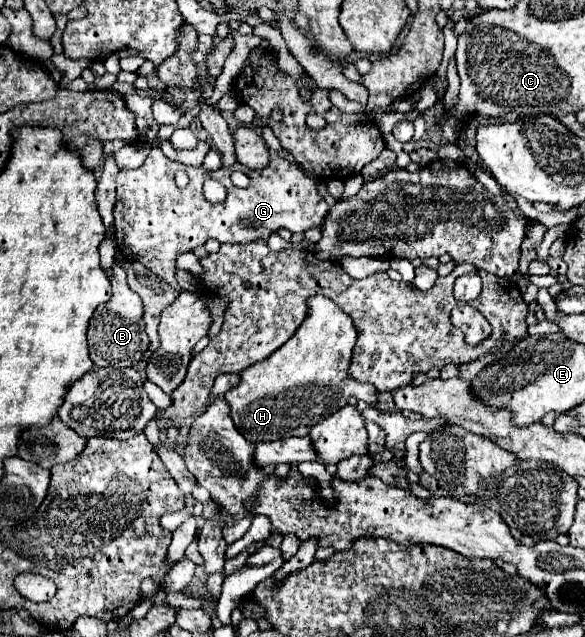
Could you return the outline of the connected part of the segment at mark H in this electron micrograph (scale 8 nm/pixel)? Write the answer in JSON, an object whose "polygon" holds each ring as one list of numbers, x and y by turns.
{"polygon":[[313,295,307,301,307,317,297,329,297,333,281,347,277,353,269,355,265,361,257,361,257,365,251,365,249,369,243,369,239,375,239,383,235,389,225,393,225,401,229,405,229,415,235,423,235,427,243,433,243,437,251,443,261,441,275,441,285,439,289,435,309,435,309,429,323,421,325,417,339,411,351,395,355,395,361,401,373,401,375,393,371,391,371,385,359,383,353,377,349,377,349,363,353,345,357,341,357,331,347,313,339,309,333,301,329,301,323,295]]}

